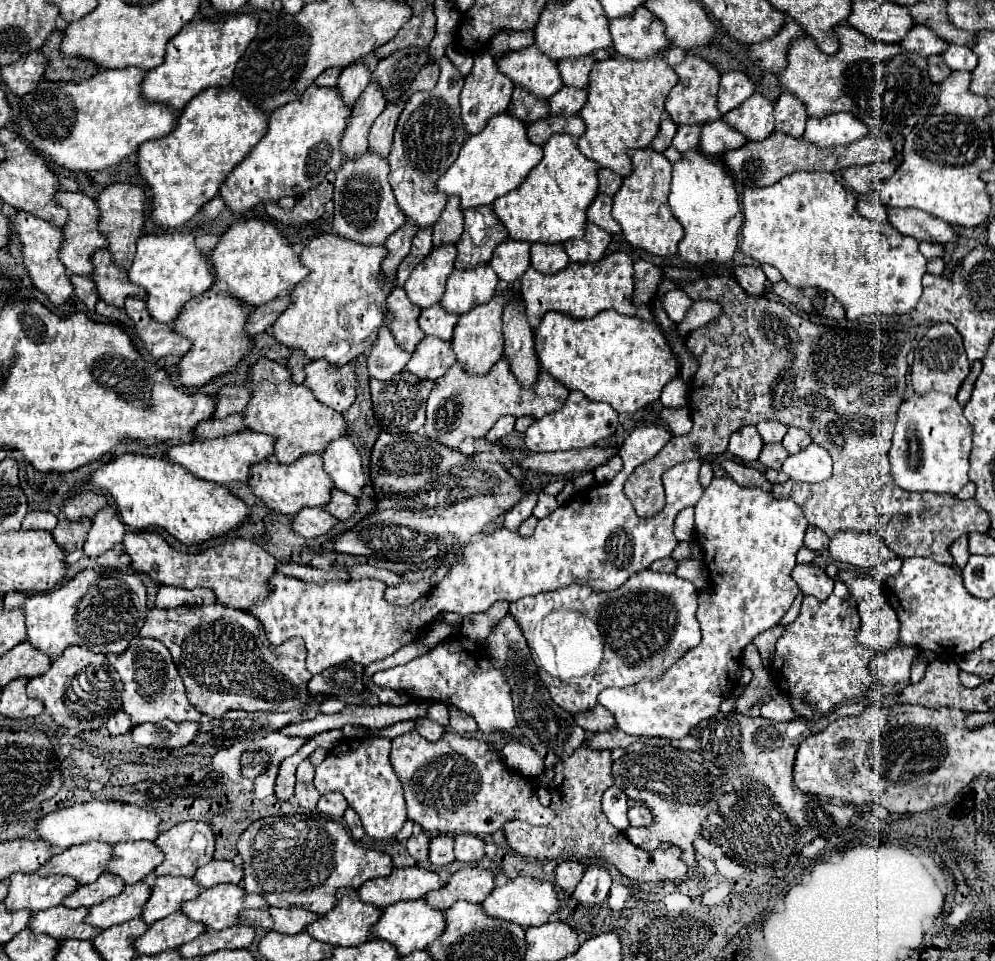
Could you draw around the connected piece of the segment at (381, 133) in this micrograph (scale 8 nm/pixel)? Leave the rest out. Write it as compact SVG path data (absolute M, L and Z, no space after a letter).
M388 104L386 110L376 118L376 122L372 124L370 128L370 134L368 134L368 150L386 158L392 150L392 134L394 134L394 128L396 128L396 120L402 112L404 104Z

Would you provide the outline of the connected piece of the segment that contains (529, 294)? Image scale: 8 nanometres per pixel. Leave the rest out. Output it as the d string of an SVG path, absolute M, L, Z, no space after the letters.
M624 252L606 254L602 260L594 264L570 264L562 272L556 274L542 274L532 266L524 272L520 280L520 294L526 304L526 314L530 318L540 318L550 310L558 310L576 318L592 318L602 310L616 310L620 314L638 316L648 322L656 322L654 312L650 306L636 306L634 296L634 272L632 272L632 258Z

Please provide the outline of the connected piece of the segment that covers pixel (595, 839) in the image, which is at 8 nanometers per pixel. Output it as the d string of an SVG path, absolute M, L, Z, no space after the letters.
M580 746L570 758L554 764L554 778L548 784L552 794L550 808L556 812L556 818L550 826L526 826L516 830L516 822L508 820L504 824L504 836L508 846L526 858L538 860L556 860L572 858L578 862L598 860L598 864L610 864L622 872L632 882L664 882L680 880L686 874L686 864L682 862L680 848L654 850L646 852L634 846L624 832L616 830L606 816L602 814L602 794L614 784L610 774L612 758L608 750L592 750Z

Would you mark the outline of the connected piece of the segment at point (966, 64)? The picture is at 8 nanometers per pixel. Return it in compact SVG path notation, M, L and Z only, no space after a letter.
M948 44L946 52L942 52L944 62L950 66L950 70L974 70L976 68L976 54L966 48L966 46L958 46L958 44Z

